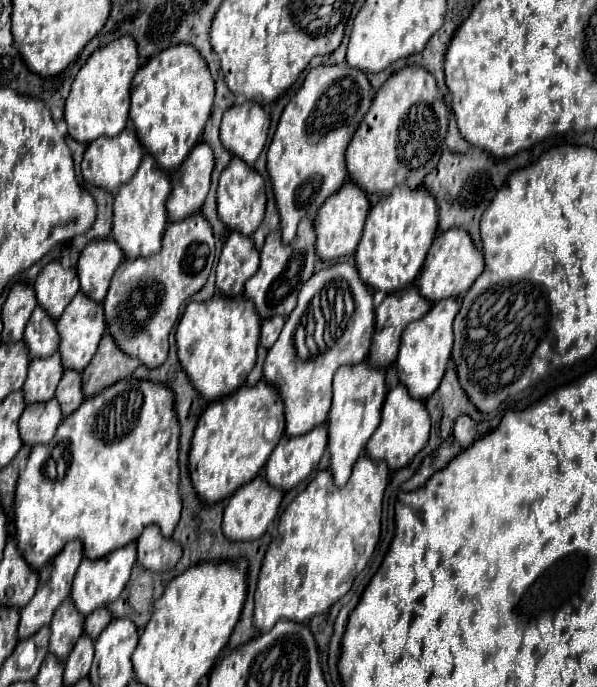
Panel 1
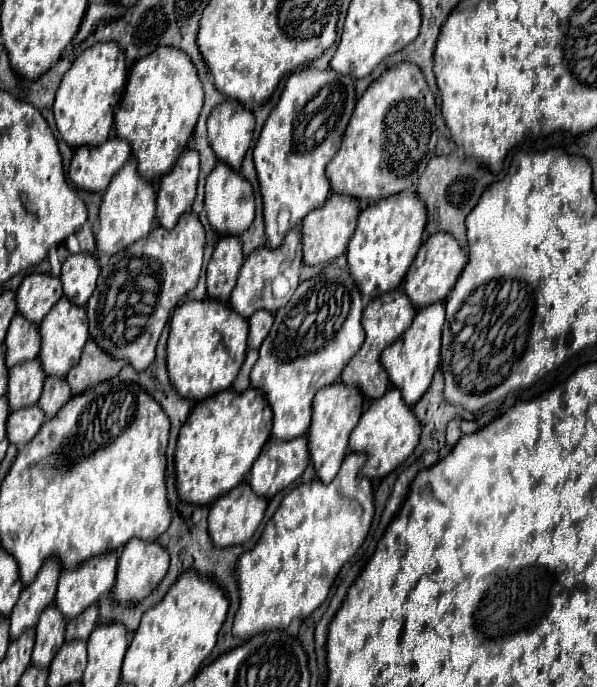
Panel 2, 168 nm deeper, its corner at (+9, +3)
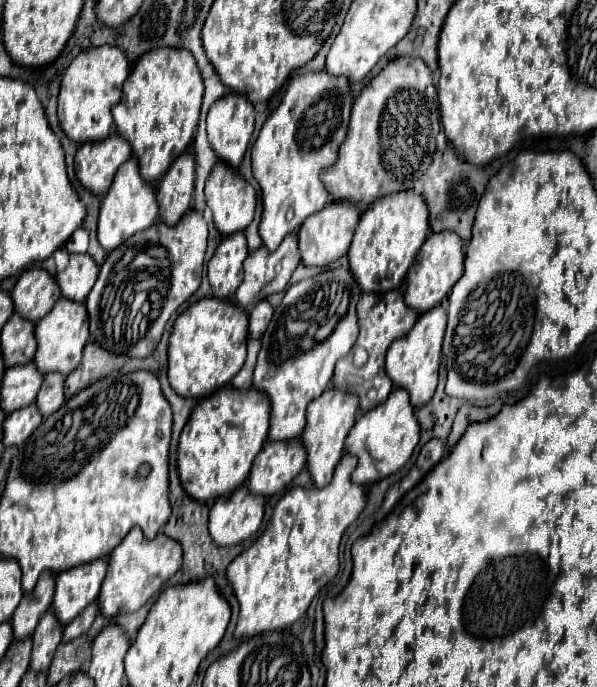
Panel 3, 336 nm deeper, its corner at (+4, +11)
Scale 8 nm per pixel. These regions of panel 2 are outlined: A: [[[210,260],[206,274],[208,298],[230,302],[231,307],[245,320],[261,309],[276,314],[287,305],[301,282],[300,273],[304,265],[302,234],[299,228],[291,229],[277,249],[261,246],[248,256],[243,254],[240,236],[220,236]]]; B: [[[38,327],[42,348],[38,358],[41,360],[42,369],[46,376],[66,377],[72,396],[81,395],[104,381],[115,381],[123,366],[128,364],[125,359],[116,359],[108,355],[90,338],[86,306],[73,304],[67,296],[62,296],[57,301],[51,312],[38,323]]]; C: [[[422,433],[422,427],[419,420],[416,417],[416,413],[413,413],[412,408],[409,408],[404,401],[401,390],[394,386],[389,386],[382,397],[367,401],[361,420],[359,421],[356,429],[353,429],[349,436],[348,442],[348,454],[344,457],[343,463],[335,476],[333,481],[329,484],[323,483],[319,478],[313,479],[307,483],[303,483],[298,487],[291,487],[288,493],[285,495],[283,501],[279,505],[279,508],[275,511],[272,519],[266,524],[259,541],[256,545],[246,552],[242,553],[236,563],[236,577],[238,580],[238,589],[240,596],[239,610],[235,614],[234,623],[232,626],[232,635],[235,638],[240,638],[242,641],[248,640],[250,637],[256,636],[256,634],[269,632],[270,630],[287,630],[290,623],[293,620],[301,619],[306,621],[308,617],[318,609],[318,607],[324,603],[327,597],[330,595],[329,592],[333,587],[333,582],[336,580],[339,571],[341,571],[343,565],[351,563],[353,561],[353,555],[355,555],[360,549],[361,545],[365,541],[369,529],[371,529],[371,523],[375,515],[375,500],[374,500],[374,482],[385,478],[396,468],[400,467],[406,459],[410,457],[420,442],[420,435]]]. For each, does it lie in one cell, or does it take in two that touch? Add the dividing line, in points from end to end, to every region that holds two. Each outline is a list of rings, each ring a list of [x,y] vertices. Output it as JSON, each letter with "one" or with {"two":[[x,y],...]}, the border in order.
{"A":{"two":[[246,256],[243,259],[235,284],[230,292],[230,301]]},"B":{"two":[[89,337],[83,346],[79,359],[66,376]]},"C":{"two":[[348,452],[362,451],[366,455],[361,471],[374,481]]}}

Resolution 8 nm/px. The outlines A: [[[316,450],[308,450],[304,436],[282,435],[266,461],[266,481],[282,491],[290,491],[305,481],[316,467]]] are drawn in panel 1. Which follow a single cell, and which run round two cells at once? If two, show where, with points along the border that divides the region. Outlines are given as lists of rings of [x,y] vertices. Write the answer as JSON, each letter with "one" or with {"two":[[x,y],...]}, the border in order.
{"A":"one"}

